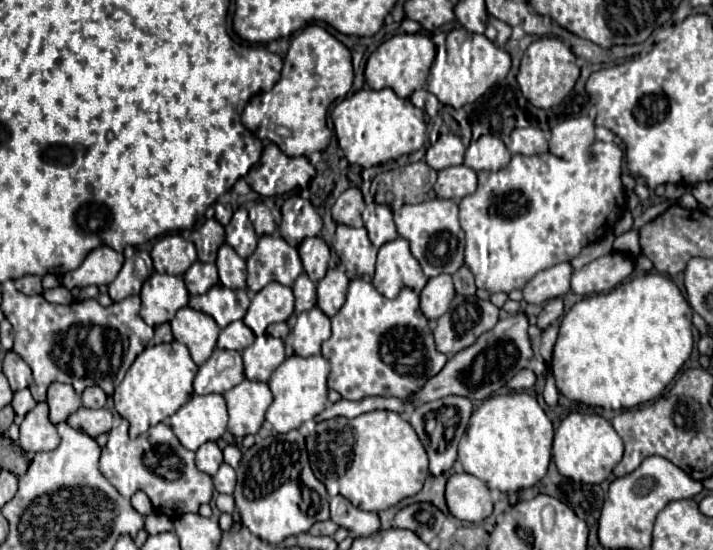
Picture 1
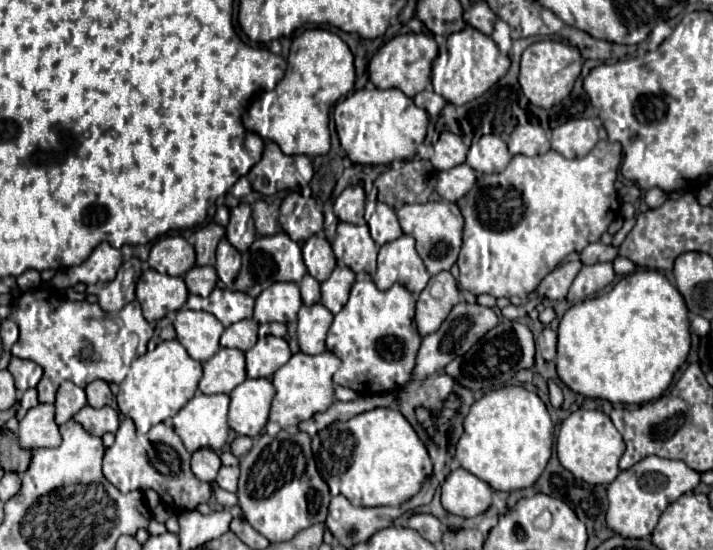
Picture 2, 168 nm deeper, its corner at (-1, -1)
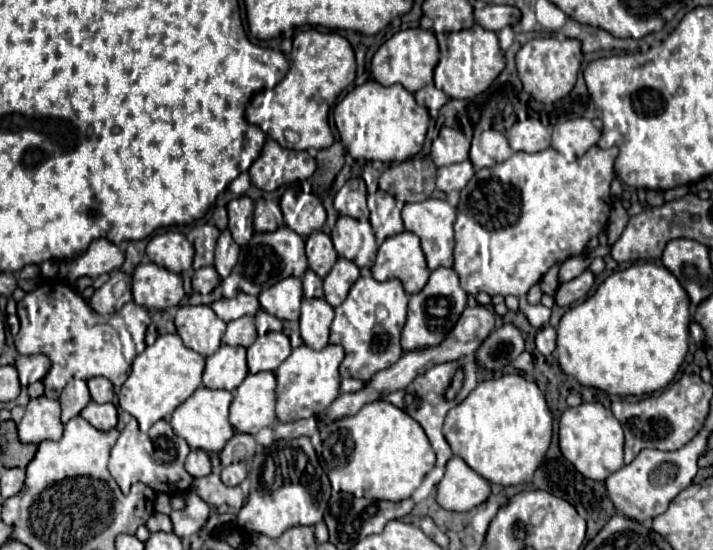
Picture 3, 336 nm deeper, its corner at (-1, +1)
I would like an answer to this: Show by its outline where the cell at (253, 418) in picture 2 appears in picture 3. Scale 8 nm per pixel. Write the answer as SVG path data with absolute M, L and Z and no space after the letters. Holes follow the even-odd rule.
M274 372L248 374L232 392L234 400L230 404L230 424L238 432L246 434L256 434L260 428L272 426L276 422L274 388Z

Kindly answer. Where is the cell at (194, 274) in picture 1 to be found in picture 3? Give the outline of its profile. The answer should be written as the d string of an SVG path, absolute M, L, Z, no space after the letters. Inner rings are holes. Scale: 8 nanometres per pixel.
M204 266L192 274L192 290L198 294L210 294L220 284L220 276L214 266Z

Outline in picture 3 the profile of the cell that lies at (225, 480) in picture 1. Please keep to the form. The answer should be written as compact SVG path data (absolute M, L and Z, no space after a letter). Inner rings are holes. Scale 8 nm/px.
M242 462L222 468L222 482L226 486L238 486L246 476L248 476L248 466Z

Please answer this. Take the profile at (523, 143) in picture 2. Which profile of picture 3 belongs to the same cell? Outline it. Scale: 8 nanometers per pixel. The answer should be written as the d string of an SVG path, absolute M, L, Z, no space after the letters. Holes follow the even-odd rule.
M528 118L516 122L508 132L506 138L512 150L522 152L540 152L550 148L551 126L544 126L538 118Z

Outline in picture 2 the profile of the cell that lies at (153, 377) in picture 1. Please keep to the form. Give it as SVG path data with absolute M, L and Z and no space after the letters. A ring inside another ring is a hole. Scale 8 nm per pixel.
M166 340L132 362L116 396L118 408L124 416L134 420L138 434L146 434L154 424L172 418L196 394L200 378L202 364L192 360L178 340Z

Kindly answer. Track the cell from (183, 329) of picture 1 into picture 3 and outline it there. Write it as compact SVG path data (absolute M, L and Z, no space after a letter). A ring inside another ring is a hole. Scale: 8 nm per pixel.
M184 304L178 308L174 322L178 336L190 350L202 356L212 356L220 348L226 322L220 320L210 306Z

